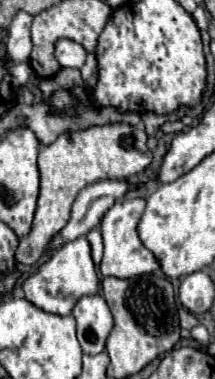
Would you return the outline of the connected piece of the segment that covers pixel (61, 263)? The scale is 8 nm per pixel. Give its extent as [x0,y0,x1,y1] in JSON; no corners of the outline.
[22,237,100,315]

